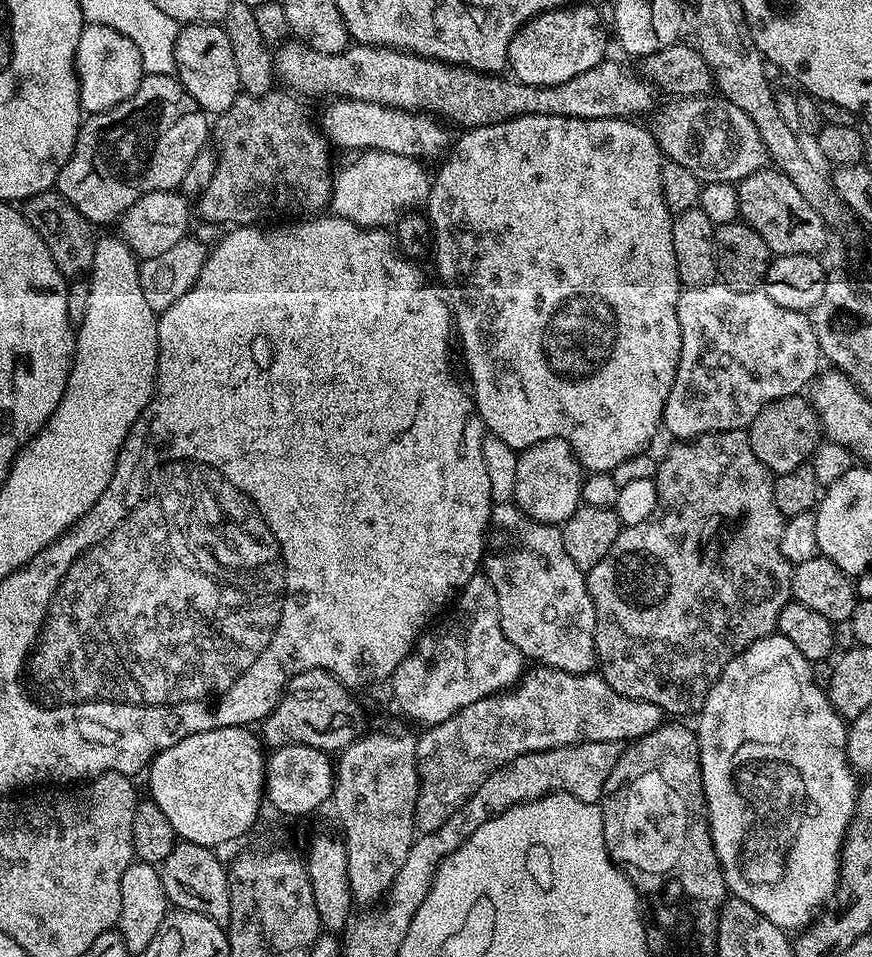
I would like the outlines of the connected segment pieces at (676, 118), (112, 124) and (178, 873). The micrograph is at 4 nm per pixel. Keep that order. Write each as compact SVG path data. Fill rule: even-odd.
M709 94L676 98L668 102L664 109L662 108L651 117L653 118L652 124L650 123L652 137L658 142L661 153L671 163L686 166L686 170L690 170L690 174L694 174L697 180L704 184L710 182L736 184L750 174L769 167L768 151L762 142L762 134L758 134L758 126L754 126L754 122L750 122L750 118L746 118L746 114L742 114L742 110L734 106L734 102L725 100L719 94Z
M175 75L150 76L144 80L118 106L105 112L89 115L81 123L80 133L76 139L74 150L70 158L62 166L54 185L55 191L78 210L94 226L100 224L115 225L121 216L142 198L151 192L170 192L179 189L182 178L186 178L186 170L190 170L190 162L198 158L200 152L205 151L206 143L210 140L210 116L203 112L190 98L190 94L180 85Z
M178 842L174 850L159 865L164 892L177 909L197 912L217 924L227 925L230 918L230 890L228 889L228 868L216 857L213 849L201 844Z

